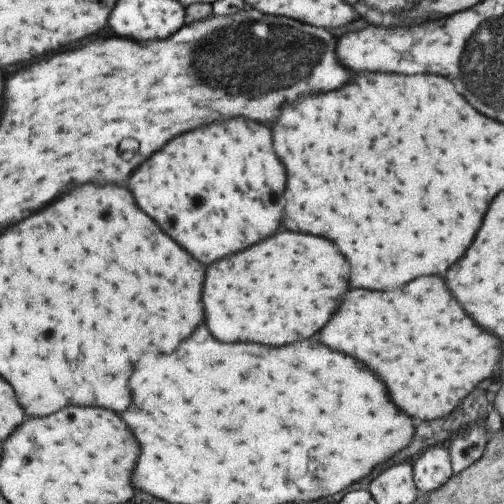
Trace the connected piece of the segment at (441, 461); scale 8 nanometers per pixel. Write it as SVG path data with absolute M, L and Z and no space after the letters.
M436 445L426 449L413 464L413 479L420 493L438 491L453 475L447 447Z

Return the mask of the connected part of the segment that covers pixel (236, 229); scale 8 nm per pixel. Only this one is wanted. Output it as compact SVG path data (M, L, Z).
M236 118L170 140L132 174L129 184L140 208L198 262L210 266L280 228L276 192L286 184L286 168L274 152L268 126Z

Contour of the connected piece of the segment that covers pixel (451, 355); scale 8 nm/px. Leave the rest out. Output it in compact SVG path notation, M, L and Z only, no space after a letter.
M440 276L418 278L396 292L350 290L344 304L340 304L340 312L332 316L320 336L330 348L368 364L386 382L392 402L408 416L420 420L433 421L450 415L483 380L498 374L503 359L500 340L472 322Z

